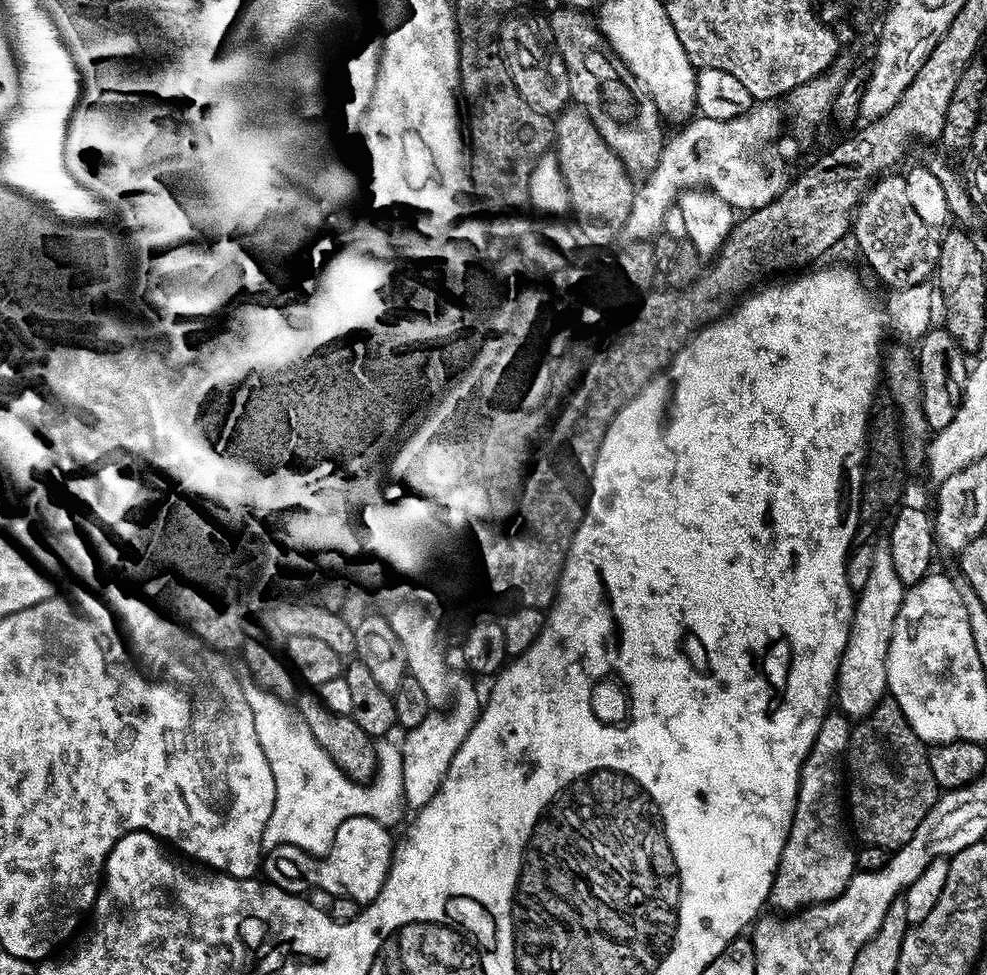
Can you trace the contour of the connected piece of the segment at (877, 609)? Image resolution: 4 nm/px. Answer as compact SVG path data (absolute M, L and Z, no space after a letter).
M877 547L870 578L858 594L856 612L852 616L852 633L836 675L836 704L849 719L864 719L888 692L890 640L894 638L894 622L898 622L898 610L902 610L905 591L906 585L891 560L890 548Z

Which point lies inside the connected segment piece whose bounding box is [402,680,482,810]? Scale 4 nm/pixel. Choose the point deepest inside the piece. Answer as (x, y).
(427, 752)

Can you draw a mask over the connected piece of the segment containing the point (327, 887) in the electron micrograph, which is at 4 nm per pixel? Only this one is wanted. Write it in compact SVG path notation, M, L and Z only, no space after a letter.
M365 816L346 818L346 822L338 826L328 855L315 861L317 886L328 896L345 896L346 899L353 900L356 906L371 904L374 898L378 898L392 865L394 844L392 845L392 836L388 832L391 832L389 825L378 822L374 818Z

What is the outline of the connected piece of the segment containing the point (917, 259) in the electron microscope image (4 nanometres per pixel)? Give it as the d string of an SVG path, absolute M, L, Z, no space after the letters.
M881 175L865 192L854 217L854 236L856 232L856 244L865 262L878 275L884 276L892 290L925 283L928 275L937 271L940 262L937 233L922 222L922 218L918 218L918 210L914 210L910 204L910 194L906 192L905 177L896 175Z

